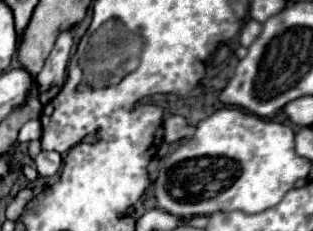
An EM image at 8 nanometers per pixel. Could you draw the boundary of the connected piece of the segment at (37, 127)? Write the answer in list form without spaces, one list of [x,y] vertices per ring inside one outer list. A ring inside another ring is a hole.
[[[29,121],[23,125],[21,133],[19,133],[19,143],[23,141],[31,141],[31,139],[37,139],[41,137],[41,123],[39,121]]]

